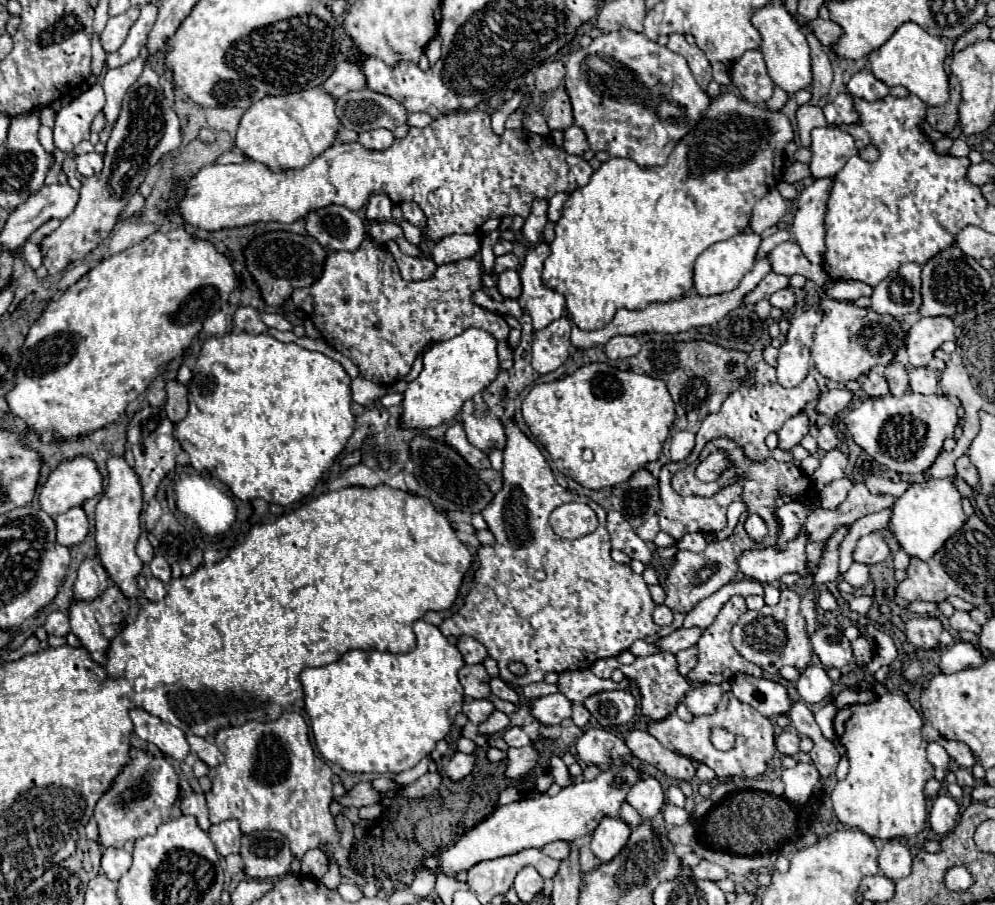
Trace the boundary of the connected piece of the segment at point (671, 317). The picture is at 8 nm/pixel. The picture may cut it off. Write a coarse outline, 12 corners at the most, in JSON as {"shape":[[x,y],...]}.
{"shape":[[761,256],[741,284],[717,296],[683,296],[619,310],[603,330],[573,326],[587,350],[617,334],[677,334],[723,320],[771,272]]}

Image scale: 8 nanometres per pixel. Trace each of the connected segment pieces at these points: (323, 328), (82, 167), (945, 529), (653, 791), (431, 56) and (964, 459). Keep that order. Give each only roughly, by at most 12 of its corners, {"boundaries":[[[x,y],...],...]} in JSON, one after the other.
{"boundaries":[[[367,238],[291,300],[387,386],[471,326],[513,366],[509,324],[473,302],[475,258],[401,278]],[[97,152],[75,156],[83,176],[101,172],[103,156]],[[951,478],[915,482],[889,530],[929,560],[965,524]],[[647,776],[631,788],[627,802],[647,820],[665,804],[659,780]],[[439,36],[429,42],[427,54],[429,66],[433,66],[441,56]],[[969,456],[957,458],[957,476],[969,486],[979,484],[979,472]]]}

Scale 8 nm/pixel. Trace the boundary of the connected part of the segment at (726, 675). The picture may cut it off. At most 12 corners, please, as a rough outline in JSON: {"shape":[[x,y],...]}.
{"shape":[[731,596],[697,642],[689,680],[721,684],[761,668],[731,646],[733,624],[747,606]]}

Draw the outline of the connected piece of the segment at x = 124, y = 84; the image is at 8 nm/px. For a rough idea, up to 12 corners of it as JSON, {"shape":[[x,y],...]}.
{"shape":[[147,40],[139,58],[119,68],[107,68],[105,90],[107,124],[119,116],[127,88],[139,78],[147,56]]}

